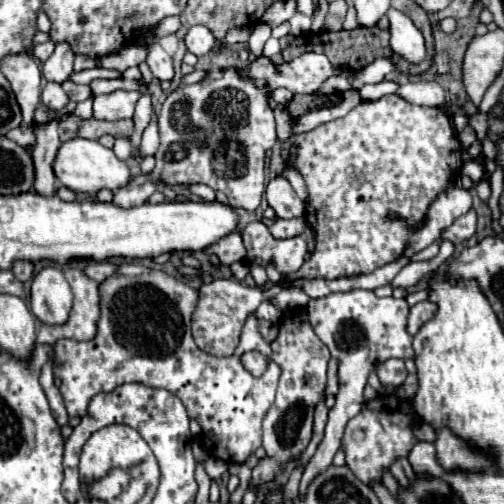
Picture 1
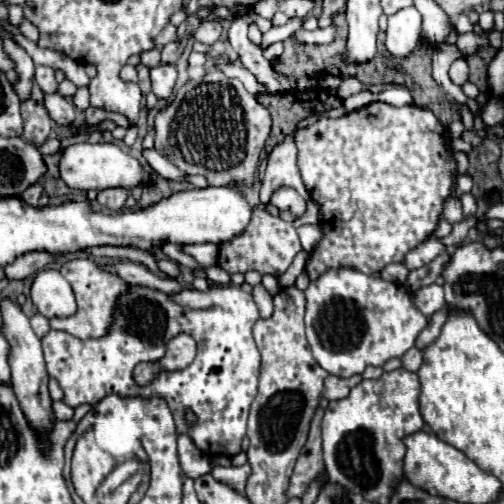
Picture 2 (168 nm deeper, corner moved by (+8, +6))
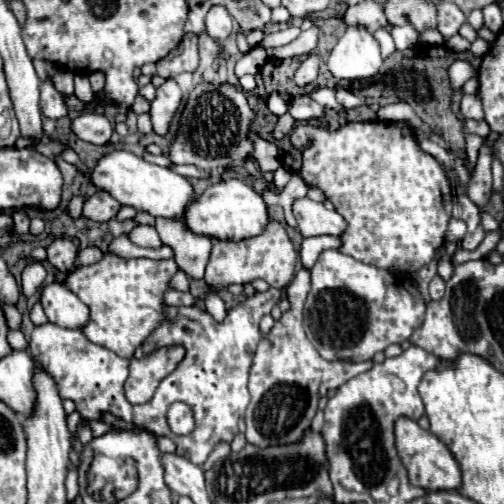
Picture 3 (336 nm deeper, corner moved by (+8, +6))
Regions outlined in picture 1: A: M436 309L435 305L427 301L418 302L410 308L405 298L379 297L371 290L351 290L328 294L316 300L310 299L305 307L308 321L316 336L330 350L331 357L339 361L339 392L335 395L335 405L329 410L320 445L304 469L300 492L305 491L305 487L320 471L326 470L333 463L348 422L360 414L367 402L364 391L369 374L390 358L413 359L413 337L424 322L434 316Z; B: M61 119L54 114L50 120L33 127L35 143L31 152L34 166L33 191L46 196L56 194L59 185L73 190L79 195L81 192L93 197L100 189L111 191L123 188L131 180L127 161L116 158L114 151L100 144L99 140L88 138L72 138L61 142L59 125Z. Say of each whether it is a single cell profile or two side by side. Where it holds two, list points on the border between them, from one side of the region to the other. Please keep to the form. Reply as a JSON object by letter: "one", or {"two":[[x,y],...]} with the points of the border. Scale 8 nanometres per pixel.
{"A":{"two":[[410,308],[406,316],[405,329],[413,336]]},"B":{"two":[[61,142],[52,163],[52,172],[58,185]]}}

